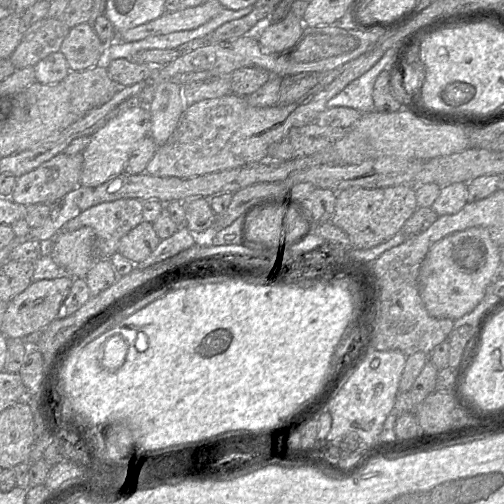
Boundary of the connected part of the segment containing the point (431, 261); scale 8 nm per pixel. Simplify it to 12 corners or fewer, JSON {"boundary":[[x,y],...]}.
{"boundary":[[482,227],[435,242],[419,270],[430,316],[457,320],[496,279]]}

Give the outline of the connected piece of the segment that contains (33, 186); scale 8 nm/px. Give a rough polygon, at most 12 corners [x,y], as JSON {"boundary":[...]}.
{"boundary":[[83,154],[18,177],[17,204],[54,205],[80,185]]}

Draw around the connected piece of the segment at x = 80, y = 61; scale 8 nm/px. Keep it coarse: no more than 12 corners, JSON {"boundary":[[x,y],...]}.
{"boundary":[[91,24],[69,30],[59,52],[70,72],[104,62]]}

